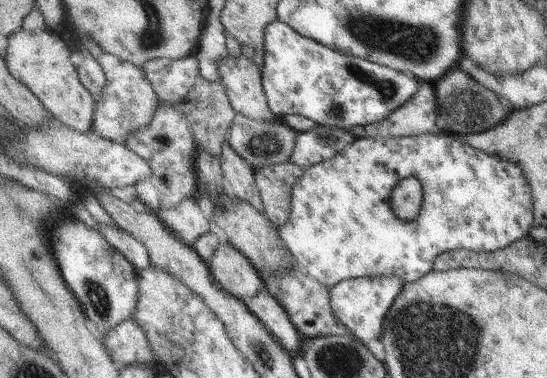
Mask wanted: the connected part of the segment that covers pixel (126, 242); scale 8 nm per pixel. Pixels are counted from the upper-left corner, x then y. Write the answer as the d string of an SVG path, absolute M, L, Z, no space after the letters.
M101 223L99 226L105 238L137 267L138 272L153 266L152 252L144 242L133 237L127 231L118 230L116 226Z

